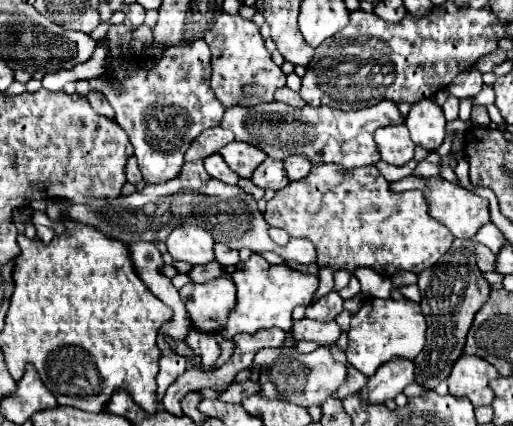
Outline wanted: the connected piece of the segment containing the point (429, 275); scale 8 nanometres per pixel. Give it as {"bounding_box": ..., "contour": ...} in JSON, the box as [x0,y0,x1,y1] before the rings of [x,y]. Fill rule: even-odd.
{"bounding_box":[416,239,490,389],"contour":[[[454,239],[450,251],[440,257],[434,267],[424,269],[418,275],[418,287],[422,293],[420,307],[428,321],[428,331],[426,345],[416,357],[416,383],[424,385],[426,389],[434,389],[448,377],[454,361],[462,355],[466,333],[474,321],[476,311],[490,297],[490,283],[484,279],[482,271],[476,265],[474,247],[474,239]]]}

